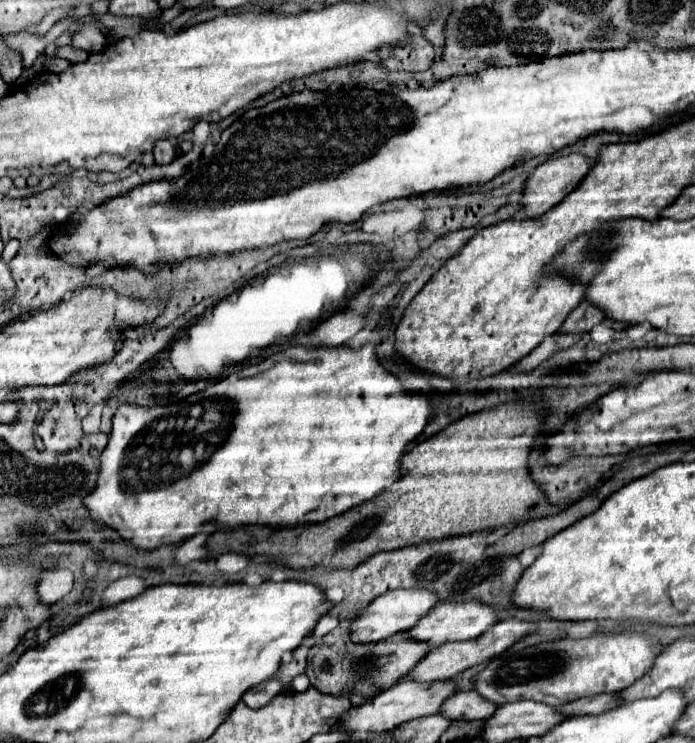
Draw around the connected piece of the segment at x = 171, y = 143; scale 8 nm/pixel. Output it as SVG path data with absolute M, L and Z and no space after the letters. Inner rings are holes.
M157 139L155 147L153 147L153 157L155 163L163 165L163 163L171 163L175 159L175 139Z

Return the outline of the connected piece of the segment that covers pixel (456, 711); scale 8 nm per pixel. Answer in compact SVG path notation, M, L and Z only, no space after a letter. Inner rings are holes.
M457 691L441 705L439 713L453 721L483 721L495 709L493 703L487 703L487 699L475 691Z

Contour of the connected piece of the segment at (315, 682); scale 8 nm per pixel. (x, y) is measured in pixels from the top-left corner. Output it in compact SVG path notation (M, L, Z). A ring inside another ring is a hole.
M395 633L395 637L389 637L387 641L377 641L377 643L365 643L365 645L355 645L351 641L343 643L343 645L329 645L329 647L315 647L309 667L307 667L307 675L313 687L317 687L323 693L329 695L341 695L349 689L349 685L365 679L371 681L375 685L379 685L381 689L389 689L393 687L397 681L401 681L407 671L411 671L415 667L415 663L419 663L419 659L423 659L429 653L429 645L413 641L413 639L405 639L403 633Z

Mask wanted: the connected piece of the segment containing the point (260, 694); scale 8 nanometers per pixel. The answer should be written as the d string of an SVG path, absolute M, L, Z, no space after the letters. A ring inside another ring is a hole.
M269 679L261 685L255 685L251 687L245 695L243 695L243 703L251 709L259 709L263 705L267 705L277 693L283 691L283 685L277 681L277 679Z

